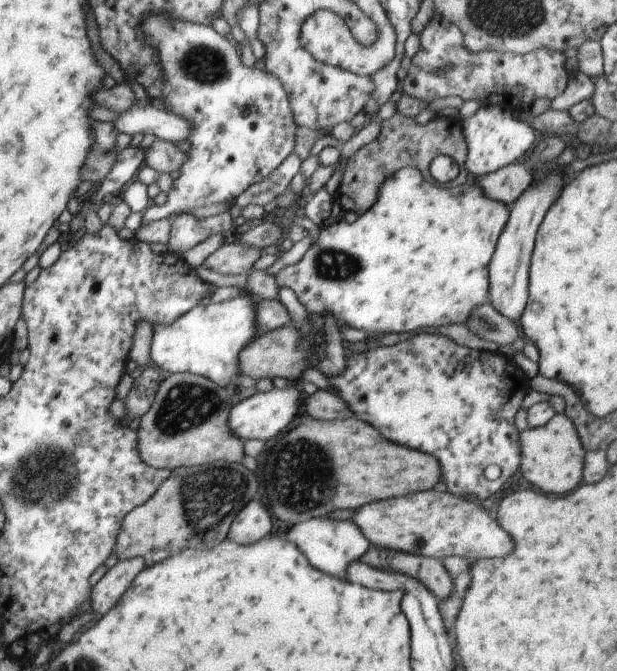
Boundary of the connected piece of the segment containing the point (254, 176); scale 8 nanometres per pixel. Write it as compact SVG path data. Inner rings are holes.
M158 12L146 16L140 28L144 40L159 57L162 100L166 110L188 120L194 130L188 136L188 158L180 168L180 176L174 179L166 202L162 206L152 203L145 210L141 224L170 217L174 212L235 202L248 186L262 182L293 152L297 124L290 112L289 94L286 94L282 82L274 74L244 66L240 60L240 47L232 39L220 36L213 26L192 24L184 20L166 20L166 16Z

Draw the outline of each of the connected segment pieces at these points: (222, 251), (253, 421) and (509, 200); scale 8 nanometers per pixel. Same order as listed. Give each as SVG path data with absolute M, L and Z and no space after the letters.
M236 241L224 243L203 264L208 270L214 270L218 274L248 274L262 255L262 248L244 246Z
M293 386L282 389L273 387L266 392L258 391L255 395L233 406L228 417L228 426L230 426L230 432L234 432L234 436L238 436L240 440L270 440L276 434L284 432L297 416L303 417L303 406L304 402L300 393Z
M516 162L483 176L478 186L482 192L486 192L486 196L490 196L490 200L512 206L522 192L528 189L530 182L532 173L522 162Z

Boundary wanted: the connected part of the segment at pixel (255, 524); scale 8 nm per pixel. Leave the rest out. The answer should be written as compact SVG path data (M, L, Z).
M250 502L232 522L228 538L240 545L262 540L272 529L272 514L260 502Z

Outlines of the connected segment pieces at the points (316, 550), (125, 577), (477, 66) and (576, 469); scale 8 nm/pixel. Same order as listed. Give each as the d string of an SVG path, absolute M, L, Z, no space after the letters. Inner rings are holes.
M330 517L311 518L296 523L287 533L286 539L296 545L314 568L342 580L346 579L346 570L350 564L360 561L371 544L354 522Z
M134 557L119 560L109 568L97 584L91 587L92 611L99 617L112 610L144 567L145 560Z
M436 14L430 18L430 22L426 22L426 28L422 28L418 36L421 46L411 58L410 68L402 73L400 87L412 98L430 103L436 98L460 96L464 101L478 100L481 104L496 104L502 109L525 110L538 98L554 100L566 90L571 72L564 66L567 59L564 52L539 48L523 55L492 50L474 54L466 48L460 28ZM444 65L448 68L436 76L436 69Z
M565 413L550 418L544 426L528 427L519 432L522 476L546 494L566 494L572 492L580 482L584 470L586 451L584 450L574 423Z

